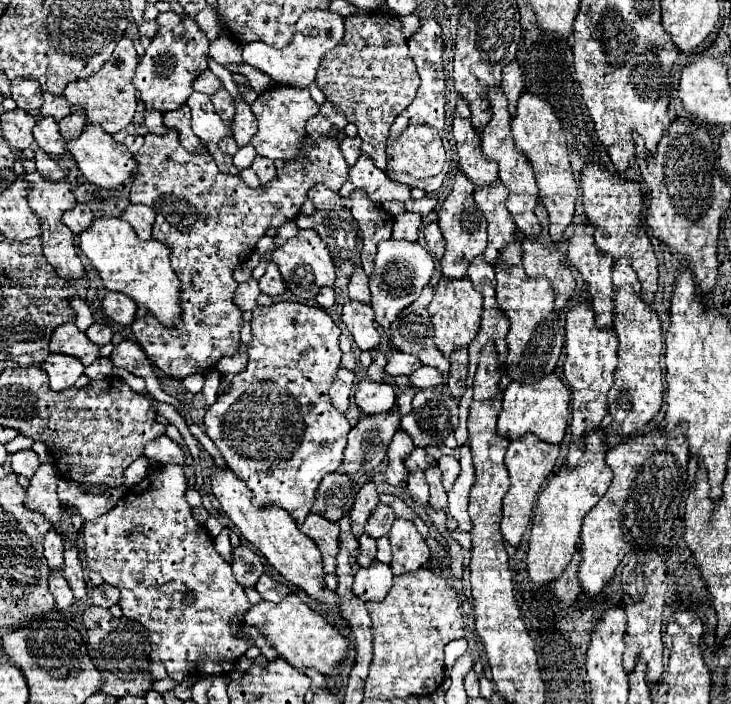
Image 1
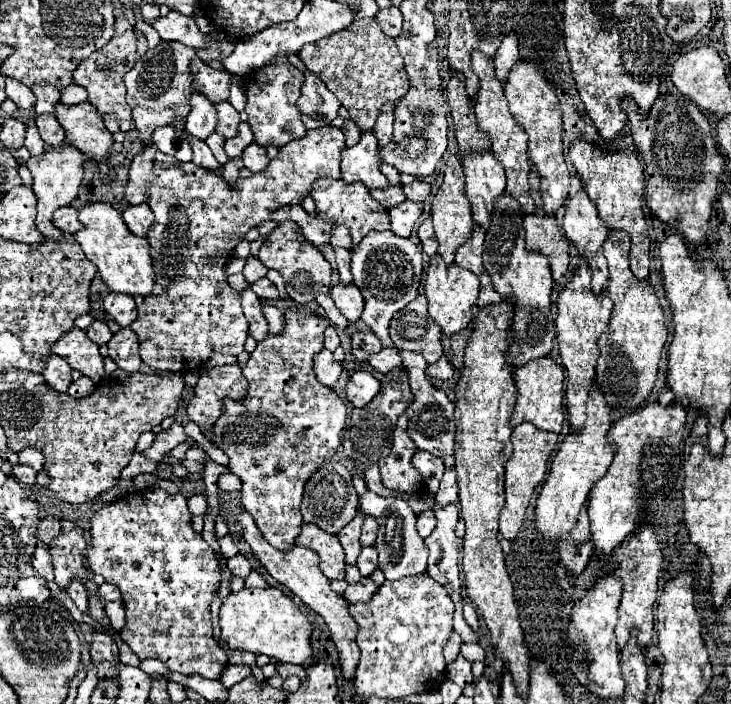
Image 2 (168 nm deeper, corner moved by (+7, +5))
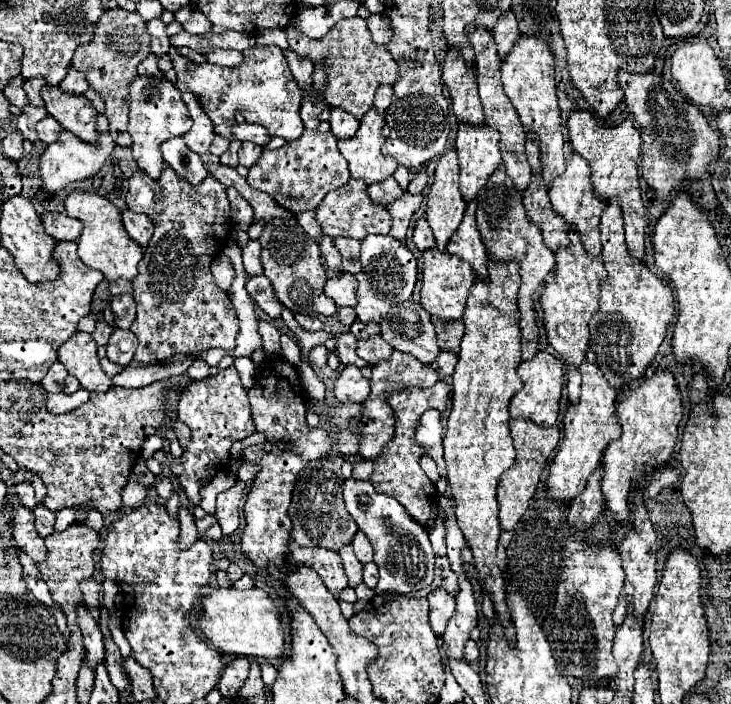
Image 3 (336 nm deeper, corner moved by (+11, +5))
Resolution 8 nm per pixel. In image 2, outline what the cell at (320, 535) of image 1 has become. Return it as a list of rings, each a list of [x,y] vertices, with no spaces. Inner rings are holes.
[[[302,524],[296,544],[314,550],[320,556],[320,570],[326,578],[344,578],[344,550],[338,536],[324,532],[316,524]]]

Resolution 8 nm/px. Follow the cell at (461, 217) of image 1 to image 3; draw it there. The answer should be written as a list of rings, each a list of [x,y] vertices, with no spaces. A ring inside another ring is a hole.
[[[452,148],[444,152],[436,164],[436,180],[430,186],[426,204],[426,220],[440,250],[446,250],[452,232],[464,216],[464,208],[466,202],[458,188],[458,156]]]

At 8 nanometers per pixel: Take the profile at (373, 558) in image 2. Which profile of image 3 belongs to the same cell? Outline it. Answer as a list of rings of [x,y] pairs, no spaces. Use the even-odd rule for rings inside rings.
[[[368,562],[364,566],[364,584],[368,588],[376,588],[376,584],[378,584],[378,568],[374,562]]]

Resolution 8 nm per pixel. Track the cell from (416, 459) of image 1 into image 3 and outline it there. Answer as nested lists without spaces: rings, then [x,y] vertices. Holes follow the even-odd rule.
[[[422,456],[420,460],[420,466],[422,470],[426,472],[426,476],[432,480],[432,482],[438,482],[438,472],[436,472],[436,462],[430,458],[430,456]]]

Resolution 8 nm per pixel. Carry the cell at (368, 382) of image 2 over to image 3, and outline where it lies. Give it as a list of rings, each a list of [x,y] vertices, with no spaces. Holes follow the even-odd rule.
[[[346,366],[336,378],[334,394],[340,402],[364,402],[370,394],[370,382],[362,376],[360,368]]]

